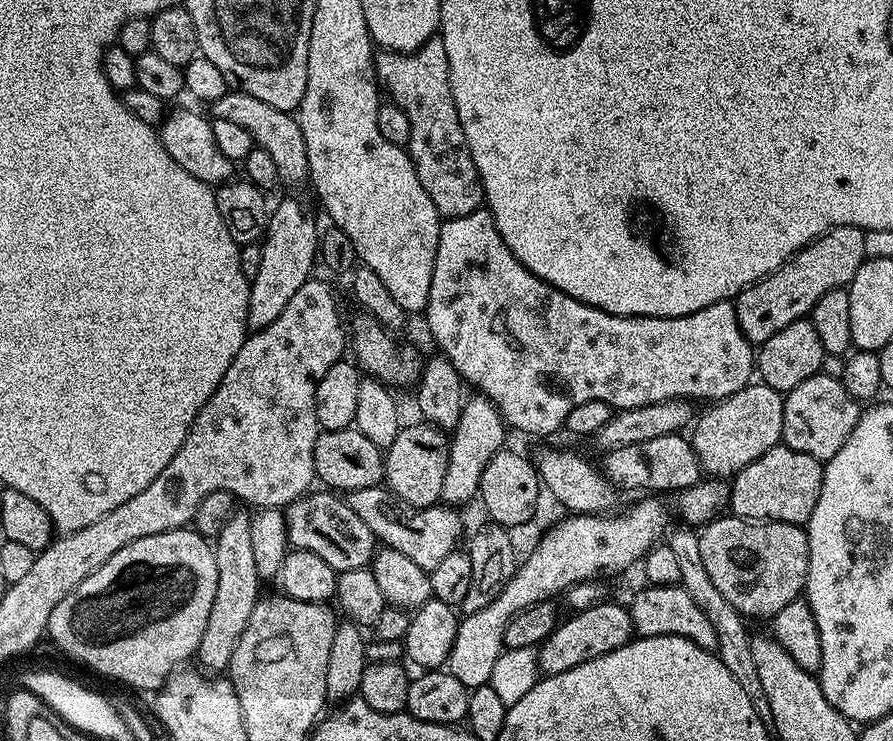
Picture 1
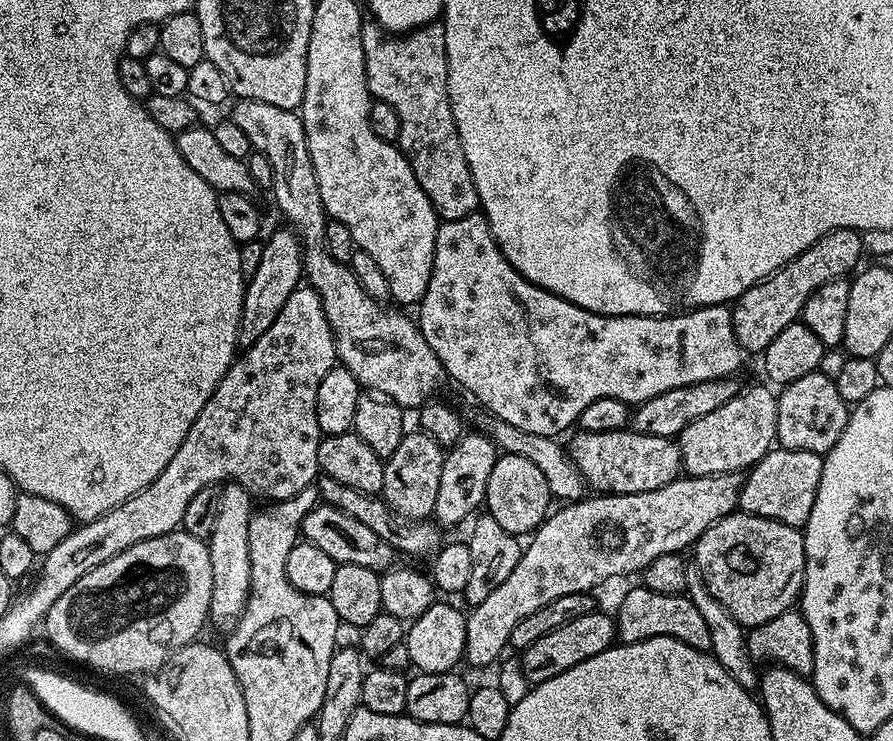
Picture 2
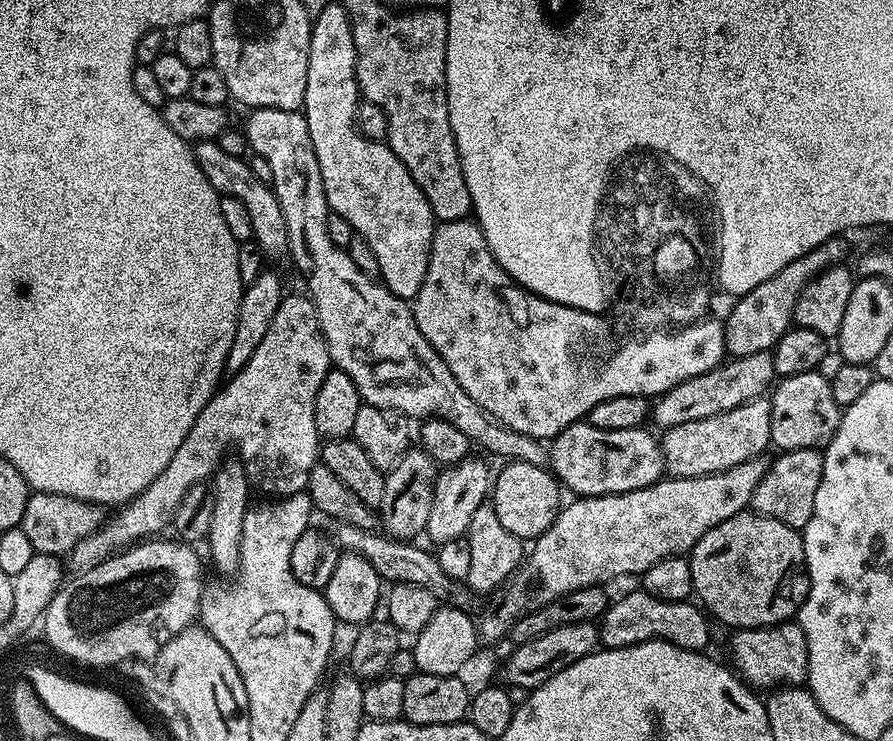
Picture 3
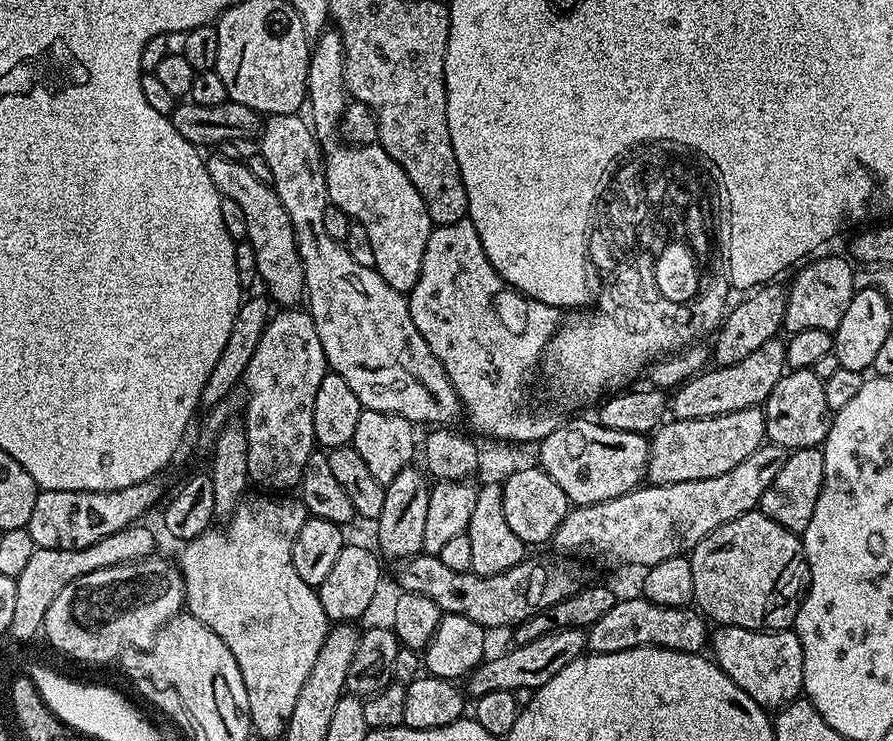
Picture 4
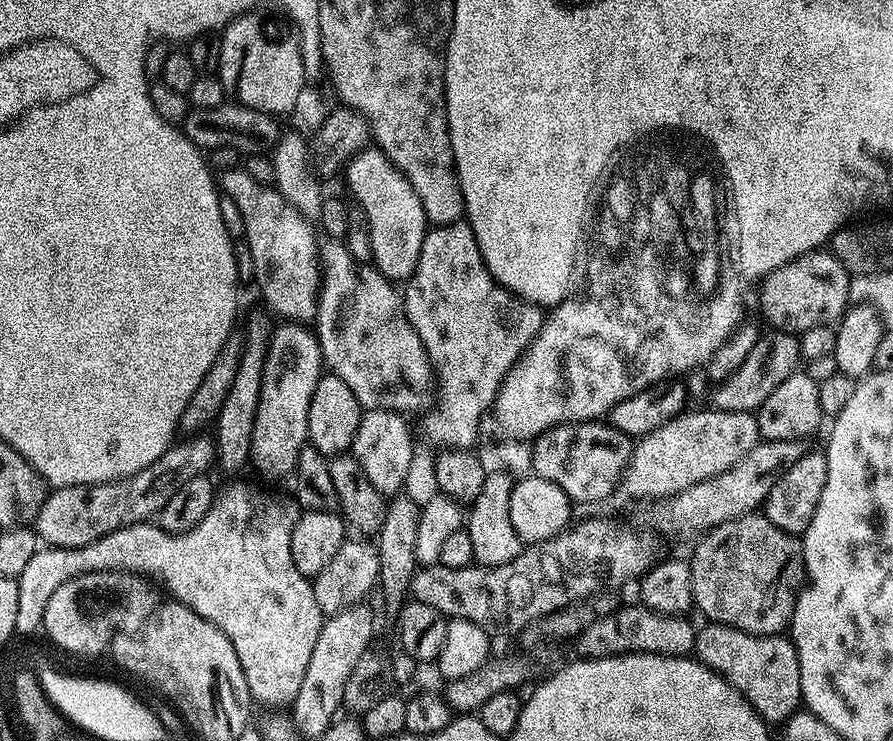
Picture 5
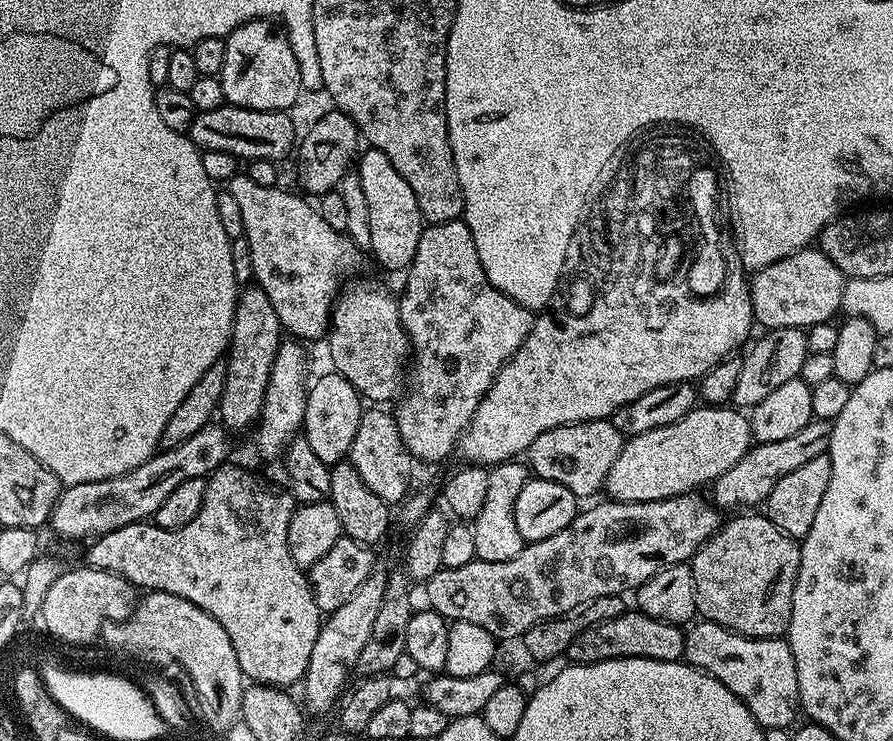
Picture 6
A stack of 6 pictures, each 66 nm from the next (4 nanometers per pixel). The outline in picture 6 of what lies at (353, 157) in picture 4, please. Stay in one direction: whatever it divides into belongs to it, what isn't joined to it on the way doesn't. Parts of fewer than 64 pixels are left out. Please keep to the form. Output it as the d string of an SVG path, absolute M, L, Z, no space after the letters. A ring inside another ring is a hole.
M369 147L367 151L359 153L358 171L370 210L370 252L386 271L403 273L414 262L414 250L418 250L418 238L425 230L426 221L420 215L414 190L410 190L406 178L394 170L390 158L377 148Z

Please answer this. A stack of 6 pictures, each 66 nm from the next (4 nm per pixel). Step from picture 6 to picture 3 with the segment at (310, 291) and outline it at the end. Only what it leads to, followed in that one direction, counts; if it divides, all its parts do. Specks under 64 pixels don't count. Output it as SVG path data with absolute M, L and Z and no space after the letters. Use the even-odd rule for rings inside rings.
M201 140L195 145L194 151L198 166L202 174L206 174L210 186L214 186L221 196L233 196L246 206L250 214L252 239L264 251L265 257L285 255L288 252L288 231L286 218L282 218L282 206L278 206L278 198L271 187L264 184L258 174L254 174L251 163L234 154L226 154L216 140Z

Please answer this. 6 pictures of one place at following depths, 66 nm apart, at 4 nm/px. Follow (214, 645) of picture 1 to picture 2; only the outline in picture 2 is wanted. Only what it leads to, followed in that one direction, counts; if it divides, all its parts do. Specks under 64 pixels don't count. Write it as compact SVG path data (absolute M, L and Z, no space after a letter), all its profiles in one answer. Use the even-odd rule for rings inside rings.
M225 483L220 488L218 519L214 522L214 534L206 541L210 554L210 610L211 627L231 630L240 621L240 615L250 594L250 518L254 511L254 497L241 484Z

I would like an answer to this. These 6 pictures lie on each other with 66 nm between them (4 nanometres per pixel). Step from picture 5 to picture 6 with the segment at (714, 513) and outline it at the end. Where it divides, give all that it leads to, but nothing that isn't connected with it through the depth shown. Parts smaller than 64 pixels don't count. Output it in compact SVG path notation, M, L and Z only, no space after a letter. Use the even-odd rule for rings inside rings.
M813 419L802 430L797 430L790 438L782 438L779 442L766 442L765 444L753 443L746 455L726 474L722 474L711 485L710 500L716 508L736 508L732 510L752 510L755 504L763 505L768 499L770 490L778 482L780 476L798 470L798 466L810 462L810 458L825 455L830 442L832 425L827 420Z

